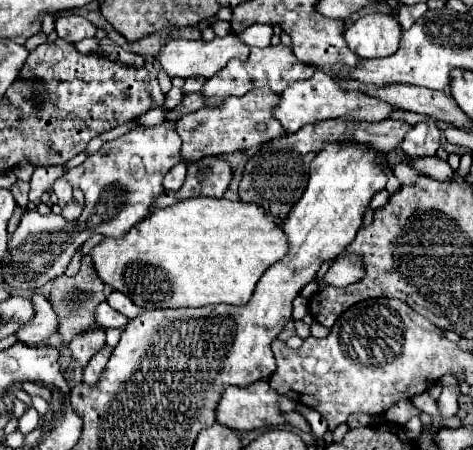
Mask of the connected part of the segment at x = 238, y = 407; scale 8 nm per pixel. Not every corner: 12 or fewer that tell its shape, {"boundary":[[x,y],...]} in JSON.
{"boundary":[[263,380],[229,386],[217,422],[235,430],[287,424]]}

